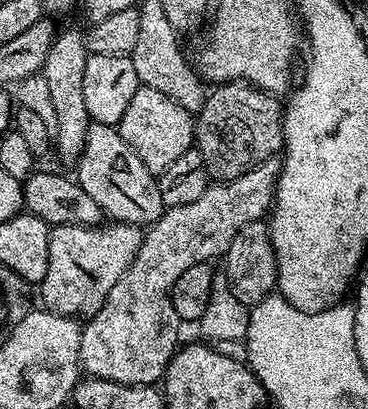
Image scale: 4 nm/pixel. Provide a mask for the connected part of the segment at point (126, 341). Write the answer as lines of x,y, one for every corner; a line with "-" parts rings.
272,157
243,172
243,176
235,180
213,182
205,187
199,200
168,207
160,220
144,231
135,260
131,260
127,272
123,272
123,276
115,280
115,288
107,292
107,300
103,300
99,312
82,325
79,356
81,370
88,377
106,378
128,386
151,386
162,381
170,360
179,349
179,319
169,299
169,291
175,280
179,280
179,276
183,276
183,272
187,272
187,268
191,268
196,262
212,263
213,258
220,259
227,252
231,240
235,240
235,232
239,232
239,228
243,228
248,222
260,222
268,215
273,202
273,191
277,189
278,169
278,159

